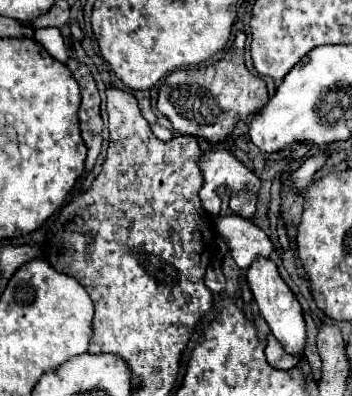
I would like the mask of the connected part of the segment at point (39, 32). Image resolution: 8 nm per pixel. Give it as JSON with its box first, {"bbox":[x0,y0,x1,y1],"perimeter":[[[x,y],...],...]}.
{"bbox":[35,27,67,63],"perimeter":[[[57,27],[35,29],[35,39],[49,51],[51,57],[55,57],[61,63],[67,63],[67,51],[65,51],[65,45],[63,45],[61,31]]]}

